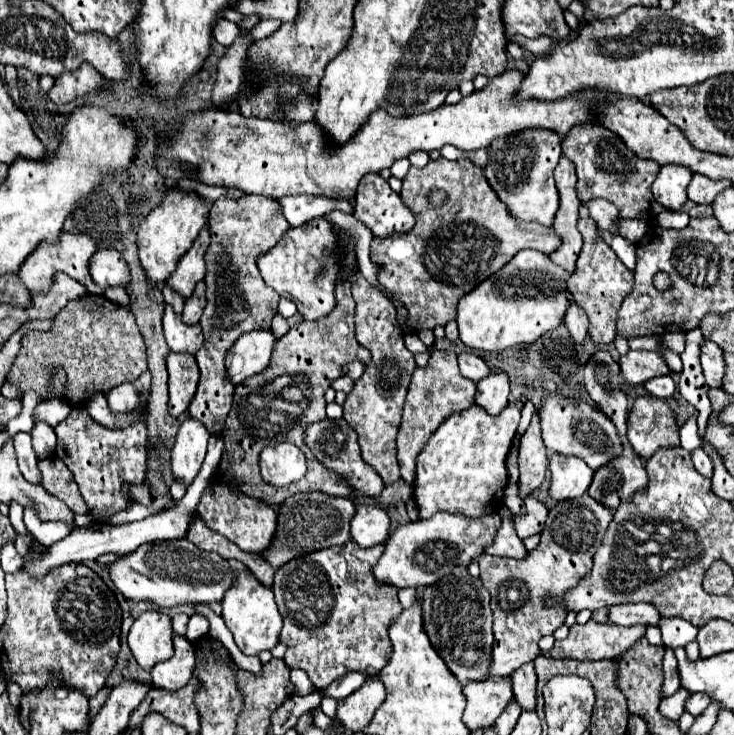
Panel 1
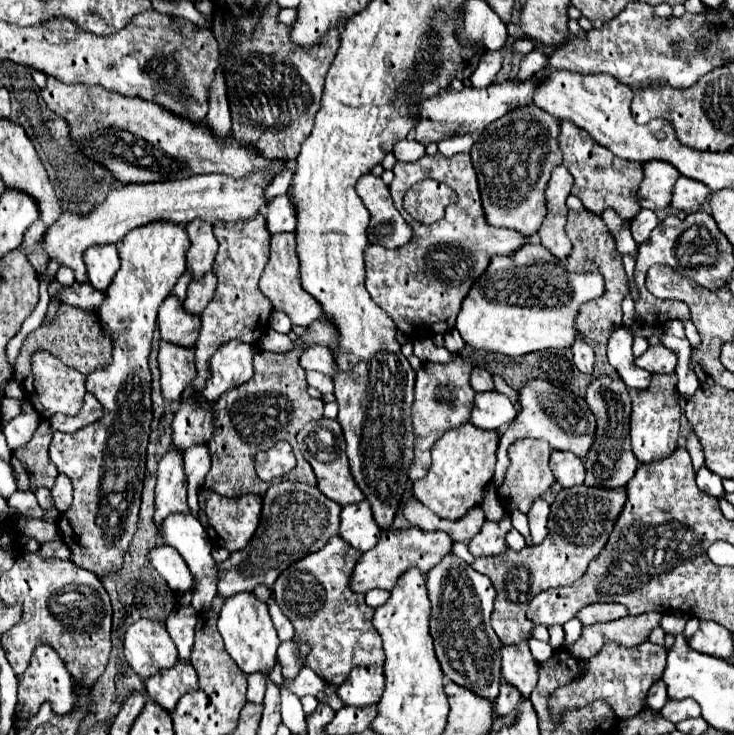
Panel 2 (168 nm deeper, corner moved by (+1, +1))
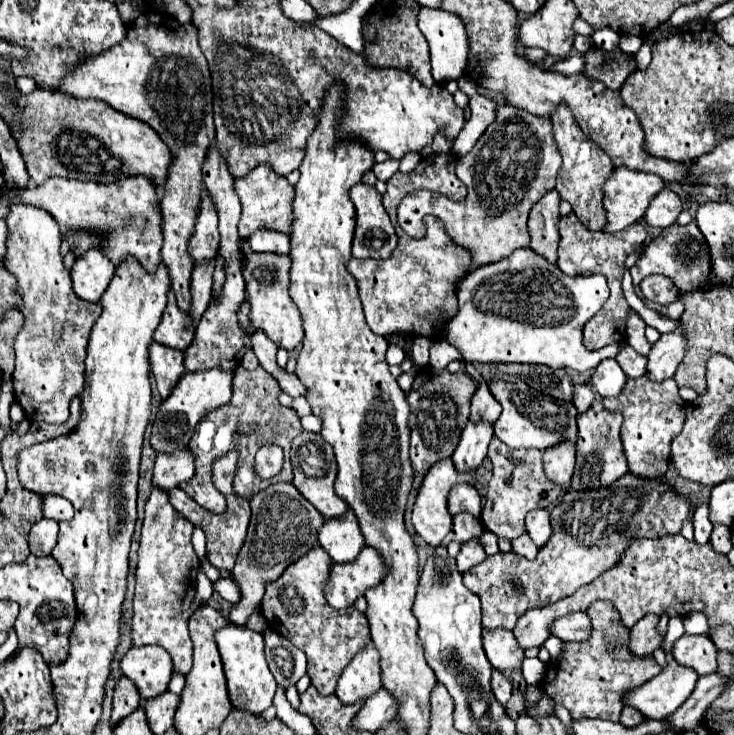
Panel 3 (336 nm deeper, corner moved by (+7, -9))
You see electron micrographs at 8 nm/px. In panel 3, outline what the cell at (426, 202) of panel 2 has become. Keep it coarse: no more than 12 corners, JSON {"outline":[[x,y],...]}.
{"outline":[[508,104],[458,158],[468,188],[398,206],[472,254],[468,272],[530,244],[528,212],[560,162],[548,116]]}

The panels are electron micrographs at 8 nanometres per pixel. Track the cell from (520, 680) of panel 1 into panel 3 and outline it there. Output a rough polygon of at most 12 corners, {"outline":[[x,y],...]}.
{"outline":[[482,630],[482,646],[494,668],[520,668],[524,652],[512,632]]}

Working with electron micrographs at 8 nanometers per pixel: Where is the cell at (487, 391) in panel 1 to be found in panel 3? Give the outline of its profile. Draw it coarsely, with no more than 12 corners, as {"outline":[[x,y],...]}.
{"outline":[[468,422],[452,454],[458,472],[476,472],[492,426]]}

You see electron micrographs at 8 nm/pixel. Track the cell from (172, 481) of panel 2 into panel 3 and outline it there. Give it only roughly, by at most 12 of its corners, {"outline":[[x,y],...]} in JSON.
{"outline":[[152,488],[140,532],[132,646],[188,674],[194,526]]}

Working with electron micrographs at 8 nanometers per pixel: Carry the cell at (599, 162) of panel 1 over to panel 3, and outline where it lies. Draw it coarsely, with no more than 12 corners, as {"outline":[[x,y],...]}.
{"outline":[[566,104],[552,114],[562,154],[556,190],[602,230],[602,186],[614,166]]}

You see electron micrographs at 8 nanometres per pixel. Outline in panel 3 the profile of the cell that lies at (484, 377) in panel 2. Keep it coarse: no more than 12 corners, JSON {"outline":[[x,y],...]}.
{"outline":[[482,382],[472,398],[472,422],[494,424],[500,404]]}

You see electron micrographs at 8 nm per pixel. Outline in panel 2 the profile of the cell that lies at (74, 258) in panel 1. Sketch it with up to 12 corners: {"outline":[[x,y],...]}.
{"outline":[[270,176],[122,184],[44,234],[50,260],[88,282],[84,250],[152,220],[246,220]]}

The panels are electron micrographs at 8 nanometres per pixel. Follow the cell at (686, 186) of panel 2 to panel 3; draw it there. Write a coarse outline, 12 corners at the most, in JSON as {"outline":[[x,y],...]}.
{"outline":[[664,188],[648,204],[644,222],[668,228],[682,212],[680,198]]}

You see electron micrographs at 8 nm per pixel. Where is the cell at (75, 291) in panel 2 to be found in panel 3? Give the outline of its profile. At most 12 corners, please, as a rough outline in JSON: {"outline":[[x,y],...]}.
{"outline":[[12,206],[4,268],[24,316],[14,396],[60,424],[102,306],[78,300],[50,214]]}

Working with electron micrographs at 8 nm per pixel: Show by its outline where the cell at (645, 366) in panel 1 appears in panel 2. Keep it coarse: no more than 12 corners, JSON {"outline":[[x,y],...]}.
{"outline":[[654,346],[634,360],[652,374],[672,374],[676,354]]}

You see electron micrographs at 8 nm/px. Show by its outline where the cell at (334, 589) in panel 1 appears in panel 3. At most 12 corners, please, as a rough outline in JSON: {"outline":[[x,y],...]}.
{"outline":[[316,544],[268,582],[260,612],[330,696],[370,642],[366,614],[324,598]]}

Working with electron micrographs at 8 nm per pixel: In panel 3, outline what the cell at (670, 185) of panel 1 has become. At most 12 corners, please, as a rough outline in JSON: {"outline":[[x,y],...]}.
{"outline":[[614,168],[604,182],[604,232],[642,220],[660,176]]}

